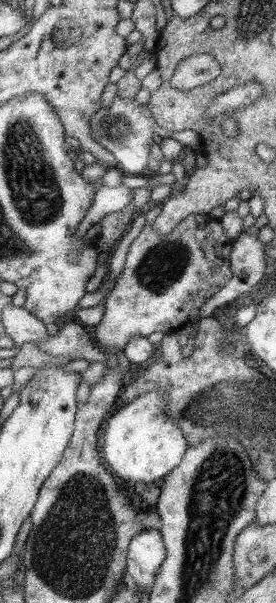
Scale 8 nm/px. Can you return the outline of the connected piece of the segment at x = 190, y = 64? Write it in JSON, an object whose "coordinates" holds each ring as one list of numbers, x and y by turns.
{"coordinates":[[197,53,177,62,169,85,182,92,211,82,220,71,219,63,207,53]]}

